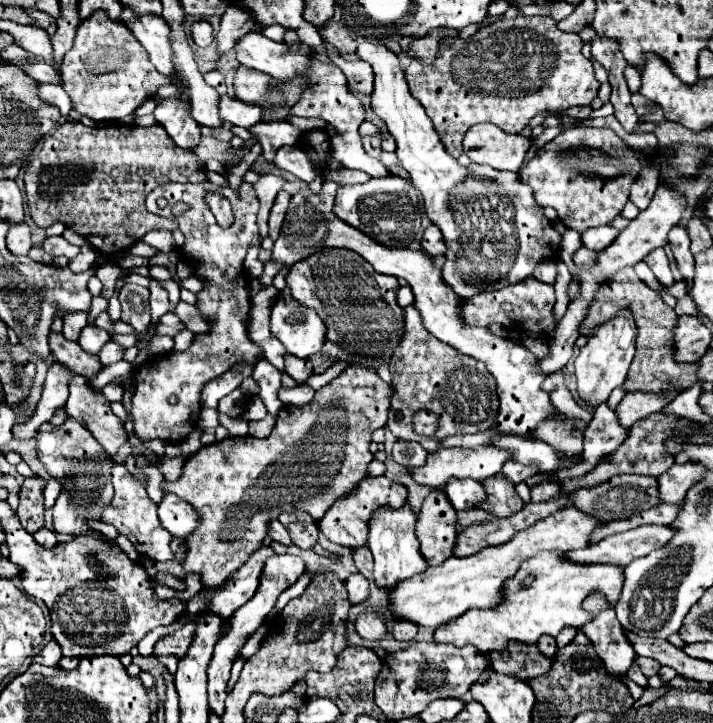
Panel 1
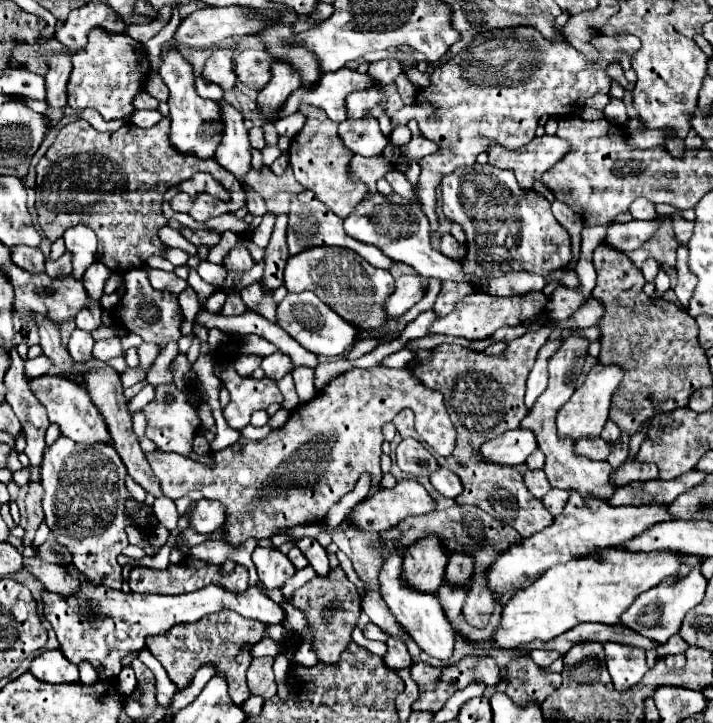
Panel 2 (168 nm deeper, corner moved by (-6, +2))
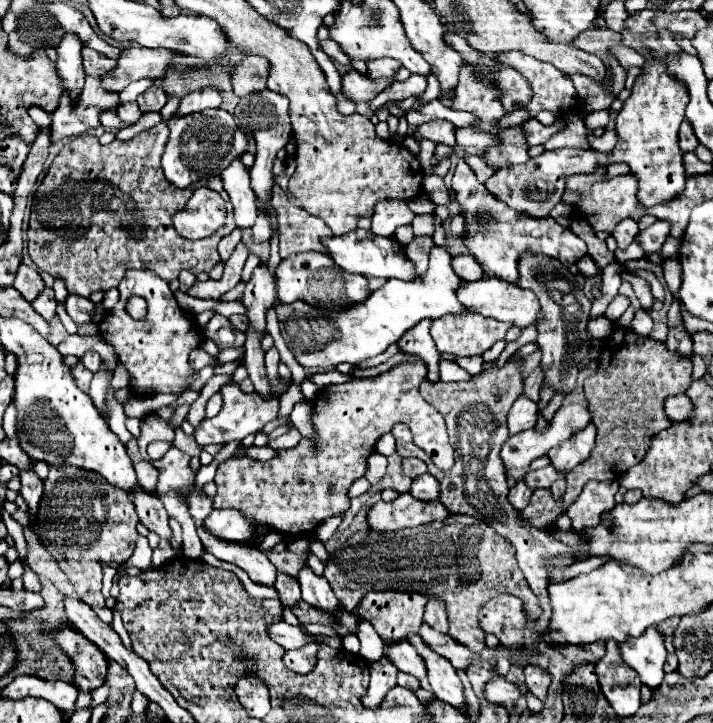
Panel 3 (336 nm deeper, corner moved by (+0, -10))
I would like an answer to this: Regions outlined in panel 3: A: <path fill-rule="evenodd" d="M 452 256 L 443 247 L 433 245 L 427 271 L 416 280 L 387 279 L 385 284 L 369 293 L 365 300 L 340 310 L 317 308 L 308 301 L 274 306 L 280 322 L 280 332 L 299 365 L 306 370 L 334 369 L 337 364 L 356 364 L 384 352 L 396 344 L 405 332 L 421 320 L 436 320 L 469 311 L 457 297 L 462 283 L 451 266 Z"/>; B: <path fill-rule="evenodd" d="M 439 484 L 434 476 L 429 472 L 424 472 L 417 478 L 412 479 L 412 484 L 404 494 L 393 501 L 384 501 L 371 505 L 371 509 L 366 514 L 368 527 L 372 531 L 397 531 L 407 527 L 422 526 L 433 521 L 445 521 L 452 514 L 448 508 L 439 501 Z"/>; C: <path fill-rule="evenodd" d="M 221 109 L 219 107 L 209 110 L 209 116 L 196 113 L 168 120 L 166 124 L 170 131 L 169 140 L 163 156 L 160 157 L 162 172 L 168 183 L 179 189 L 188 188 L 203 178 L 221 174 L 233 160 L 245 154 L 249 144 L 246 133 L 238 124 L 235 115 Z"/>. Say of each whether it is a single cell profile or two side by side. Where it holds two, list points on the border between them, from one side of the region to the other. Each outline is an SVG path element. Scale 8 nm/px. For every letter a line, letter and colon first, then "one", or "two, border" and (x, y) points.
A: one
B: two, border (407, 492), (417, 499), (427, 501), (438, 499)
C: one

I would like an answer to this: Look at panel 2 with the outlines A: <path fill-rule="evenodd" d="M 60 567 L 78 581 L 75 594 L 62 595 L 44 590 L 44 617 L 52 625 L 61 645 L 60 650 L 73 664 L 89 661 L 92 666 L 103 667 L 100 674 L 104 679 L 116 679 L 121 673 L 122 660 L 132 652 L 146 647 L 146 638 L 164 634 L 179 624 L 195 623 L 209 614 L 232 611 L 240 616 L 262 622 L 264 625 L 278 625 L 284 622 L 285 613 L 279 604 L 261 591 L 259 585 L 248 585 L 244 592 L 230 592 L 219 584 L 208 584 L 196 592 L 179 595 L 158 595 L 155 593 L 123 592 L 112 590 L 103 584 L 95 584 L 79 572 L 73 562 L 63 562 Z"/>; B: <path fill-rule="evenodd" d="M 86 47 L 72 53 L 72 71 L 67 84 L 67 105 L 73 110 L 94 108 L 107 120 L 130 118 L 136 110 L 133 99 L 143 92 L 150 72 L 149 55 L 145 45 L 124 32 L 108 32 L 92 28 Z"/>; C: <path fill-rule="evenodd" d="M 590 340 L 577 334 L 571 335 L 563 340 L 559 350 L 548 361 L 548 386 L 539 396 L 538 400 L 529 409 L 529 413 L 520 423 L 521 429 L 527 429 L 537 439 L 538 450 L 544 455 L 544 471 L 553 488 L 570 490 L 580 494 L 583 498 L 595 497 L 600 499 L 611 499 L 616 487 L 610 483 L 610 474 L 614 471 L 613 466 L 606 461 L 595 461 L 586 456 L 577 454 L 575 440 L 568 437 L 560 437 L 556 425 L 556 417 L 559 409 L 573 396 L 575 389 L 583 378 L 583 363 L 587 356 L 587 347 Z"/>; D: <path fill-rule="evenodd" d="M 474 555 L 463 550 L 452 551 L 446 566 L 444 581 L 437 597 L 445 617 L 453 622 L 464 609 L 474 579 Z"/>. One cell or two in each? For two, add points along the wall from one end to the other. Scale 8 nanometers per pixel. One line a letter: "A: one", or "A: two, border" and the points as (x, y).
A: one
B: one
C: one
D: two, border (472, 573), (463, 583), (452, 584), (447, 580), (444, 581)

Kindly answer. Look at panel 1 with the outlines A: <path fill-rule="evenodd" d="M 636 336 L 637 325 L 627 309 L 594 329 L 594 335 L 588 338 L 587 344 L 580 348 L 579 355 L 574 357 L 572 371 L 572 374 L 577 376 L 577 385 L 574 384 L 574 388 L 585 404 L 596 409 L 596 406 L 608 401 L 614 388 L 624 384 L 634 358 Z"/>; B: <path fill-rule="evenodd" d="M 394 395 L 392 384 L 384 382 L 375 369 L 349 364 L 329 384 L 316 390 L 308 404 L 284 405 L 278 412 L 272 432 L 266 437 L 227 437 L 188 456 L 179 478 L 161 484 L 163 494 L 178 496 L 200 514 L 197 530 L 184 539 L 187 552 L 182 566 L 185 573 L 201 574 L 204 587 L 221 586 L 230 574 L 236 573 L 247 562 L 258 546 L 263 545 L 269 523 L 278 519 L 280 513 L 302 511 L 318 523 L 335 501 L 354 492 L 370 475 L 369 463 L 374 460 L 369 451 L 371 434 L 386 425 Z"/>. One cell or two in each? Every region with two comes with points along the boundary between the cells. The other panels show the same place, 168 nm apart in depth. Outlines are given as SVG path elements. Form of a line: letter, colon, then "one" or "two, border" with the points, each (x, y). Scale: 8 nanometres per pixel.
A: one
B: one

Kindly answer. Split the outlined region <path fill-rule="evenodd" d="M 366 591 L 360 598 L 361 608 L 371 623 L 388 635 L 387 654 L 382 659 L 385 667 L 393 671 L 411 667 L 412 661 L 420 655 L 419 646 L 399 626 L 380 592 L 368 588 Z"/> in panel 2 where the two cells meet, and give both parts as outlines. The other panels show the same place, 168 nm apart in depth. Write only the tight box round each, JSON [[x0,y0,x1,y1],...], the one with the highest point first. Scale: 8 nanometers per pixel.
[[360,589,420,660],[382,636,413,671]]

